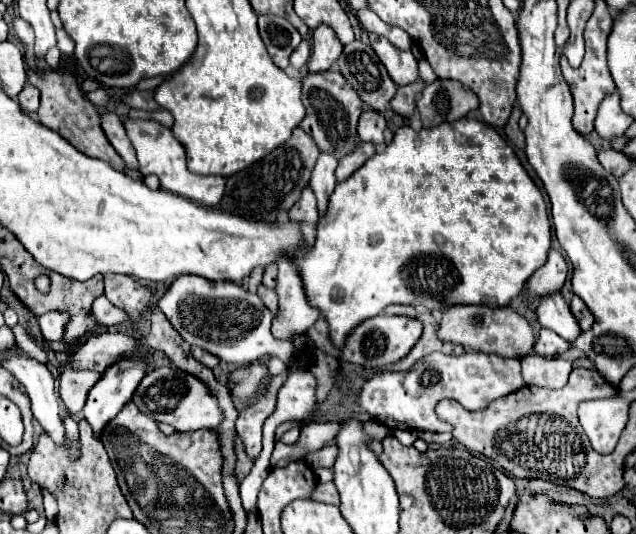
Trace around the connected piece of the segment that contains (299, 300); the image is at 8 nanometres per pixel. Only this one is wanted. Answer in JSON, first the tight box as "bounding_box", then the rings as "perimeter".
{"bounding_box":[273,254,319,340],"perimeter":[[[287,254],[279,256],[277,294],[281,316],[273,320],[273,336],[279,340],[291,340],[293,334],[305,334],[309,326],[319,318],[319,310],[307,300],[303,280],[295,260]]]}

